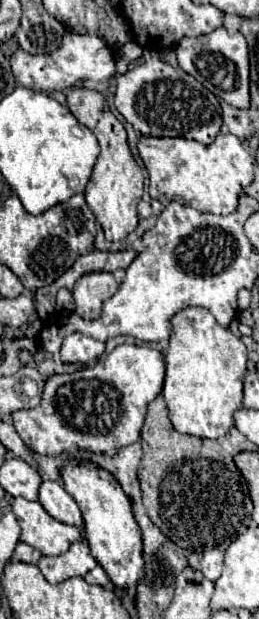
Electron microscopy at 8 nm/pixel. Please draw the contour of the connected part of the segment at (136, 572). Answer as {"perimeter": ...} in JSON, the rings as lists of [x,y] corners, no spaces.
{"perimeter":[[[69,462],[63,470],[63,486],[77,502],[83,522],[85,538],[89,542],[93,558],[103,566],[107,576],[117,588],[135,588],[145,576],[145,558],[143,558],[143,538],[137,526],[137,520],[131,512],[131,500],[119,488],[117,480],[107,472],[89,462],[73,464]]]}

